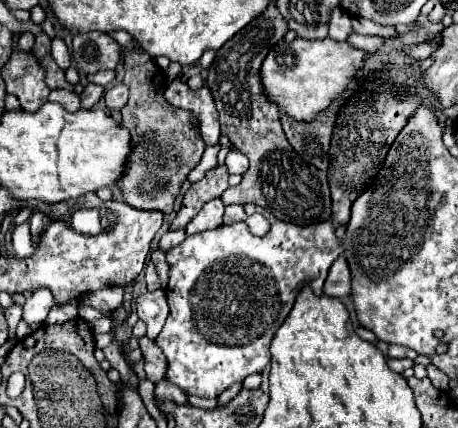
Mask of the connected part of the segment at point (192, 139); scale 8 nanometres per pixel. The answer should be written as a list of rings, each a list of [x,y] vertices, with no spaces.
[[[132,44],[122,46],[122,56],[126,68],[124,82],[130,88],[130,98],[122,108],[122,122],[132,134],[132,154],[128,170],[118,186],[124,194],[124,202],[132,208],[170,214],[182,182],[186,182],[188,172],[200,162],[206,144],[198,134],[198,118],[192,112],[176,108],[164,100],[162,92],[166,82],[160,76],[158,64]]]

